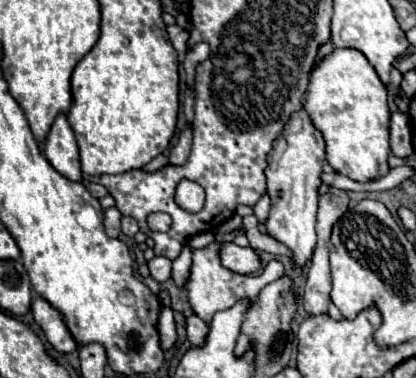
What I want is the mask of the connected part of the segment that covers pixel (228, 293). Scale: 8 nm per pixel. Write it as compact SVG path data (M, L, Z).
M212 241L210 245L202 247L202 249L196 249L194 251L194 259L192 259L192 267L190 267L190 281L188 281L188 299L192 303L192 309L194 313L210 323L214 313L216 311L224 311L224 309L230 309L236 301L240 299L248 299L248 301L256 301L260 289L276 279L280 279L284 275L284 265L280 261L270 261L266 267L264 267L264 275L258 275L258 277L250 277L250 275L238 275L238 273L232 273L230 269L226 269L222 263L220 263L220 241Z

